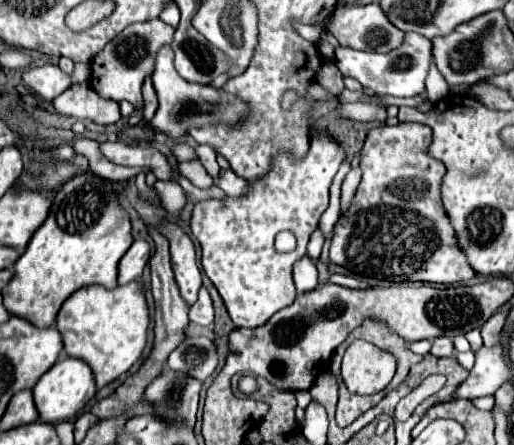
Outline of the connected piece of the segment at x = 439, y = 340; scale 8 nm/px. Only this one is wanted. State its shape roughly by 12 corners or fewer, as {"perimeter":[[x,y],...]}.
{"perimeter":[[436,337],[430,353],[434,357],[450,357],[454,345],[448,337]]}

